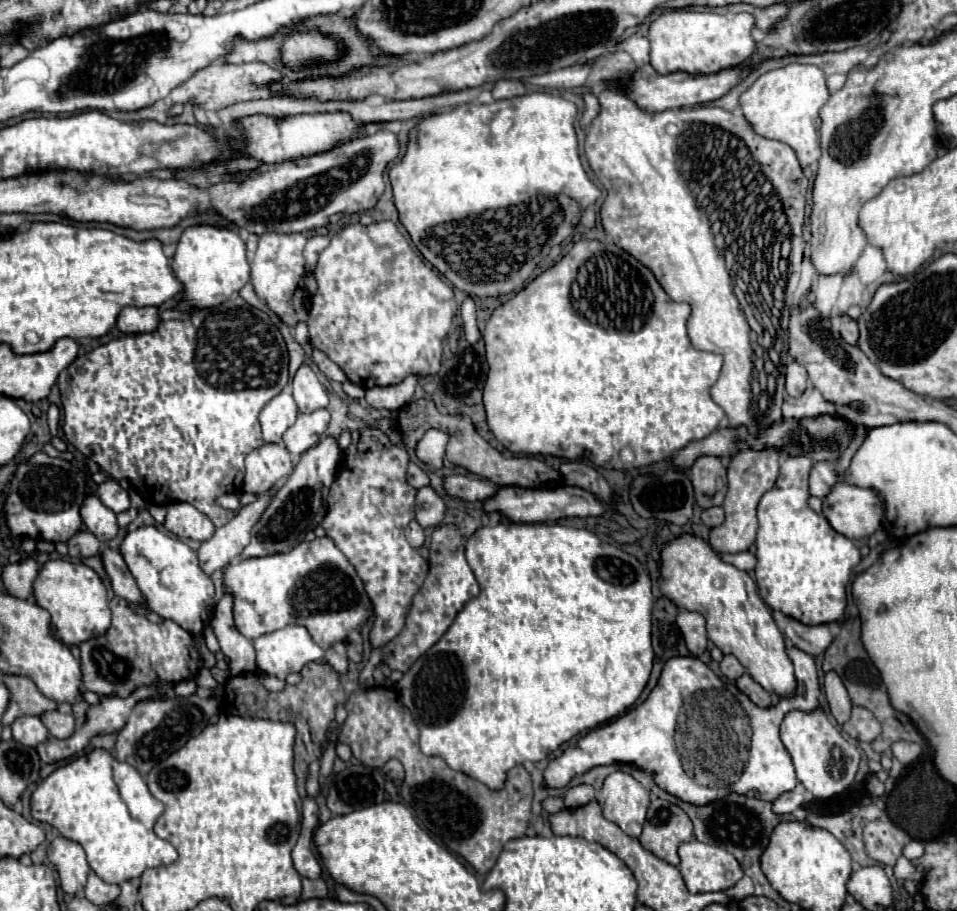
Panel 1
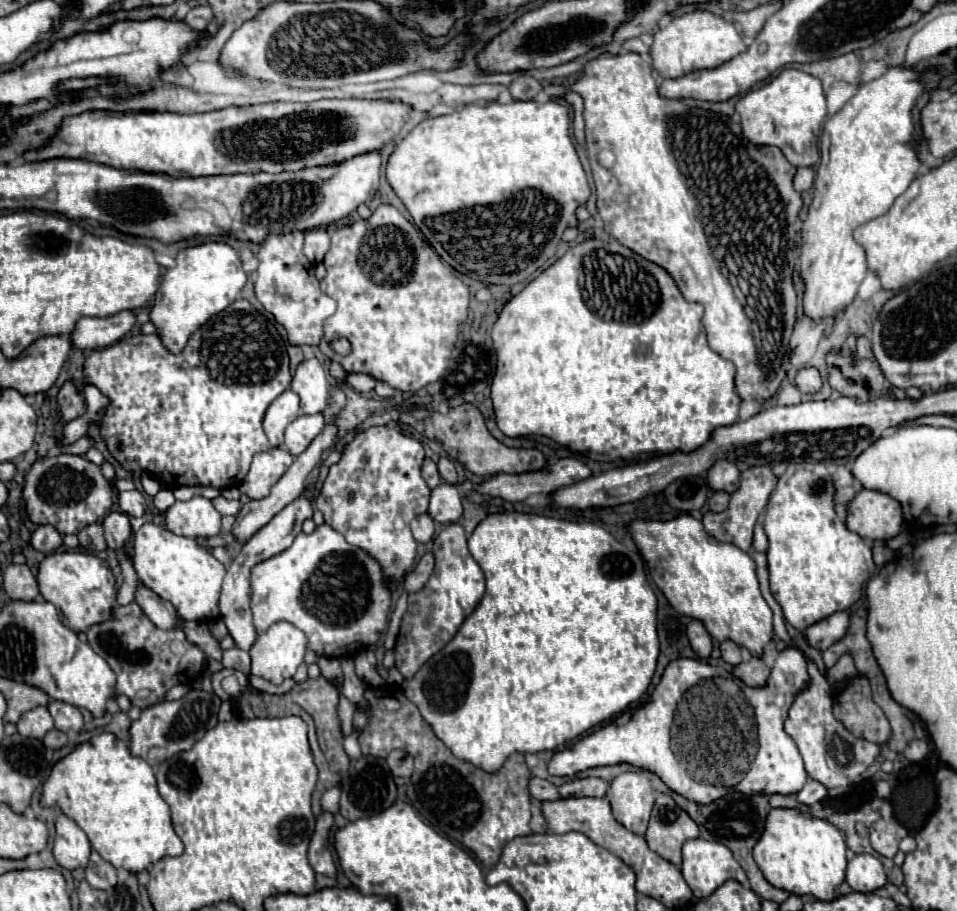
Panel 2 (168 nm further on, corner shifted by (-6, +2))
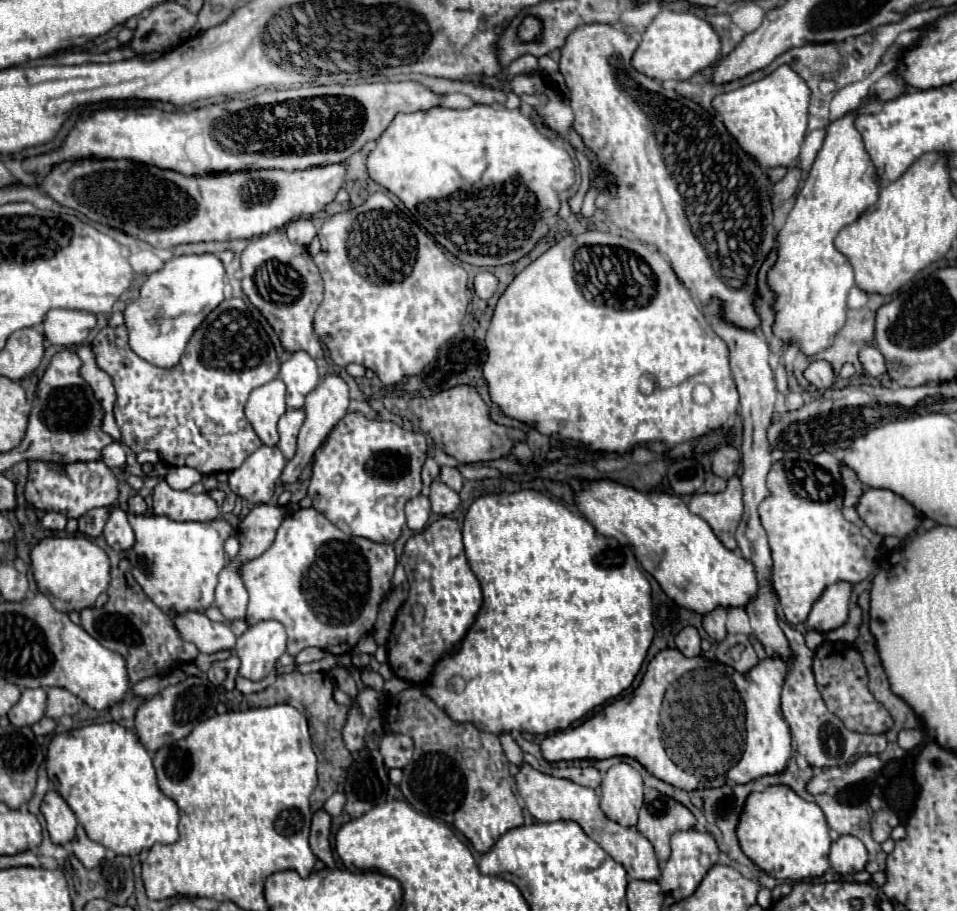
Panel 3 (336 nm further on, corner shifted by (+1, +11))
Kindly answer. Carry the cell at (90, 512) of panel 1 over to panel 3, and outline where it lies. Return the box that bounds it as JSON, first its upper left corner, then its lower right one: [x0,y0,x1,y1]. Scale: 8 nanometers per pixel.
[104,507,134,553]

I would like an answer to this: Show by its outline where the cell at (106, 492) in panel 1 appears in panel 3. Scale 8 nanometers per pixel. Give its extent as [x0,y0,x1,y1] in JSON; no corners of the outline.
[128,495,148,515]

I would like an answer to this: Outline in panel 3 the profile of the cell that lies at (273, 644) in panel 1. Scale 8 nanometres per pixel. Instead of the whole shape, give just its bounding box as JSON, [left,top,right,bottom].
[236,621,286,681]

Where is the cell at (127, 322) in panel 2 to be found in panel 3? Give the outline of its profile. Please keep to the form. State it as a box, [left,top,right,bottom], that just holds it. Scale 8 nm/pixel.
[42,309,96,347]

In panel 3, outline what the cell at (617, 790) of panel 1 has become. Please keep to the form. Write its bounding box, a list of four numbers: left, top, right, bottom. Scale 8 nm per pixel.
[600,763,644,827]

